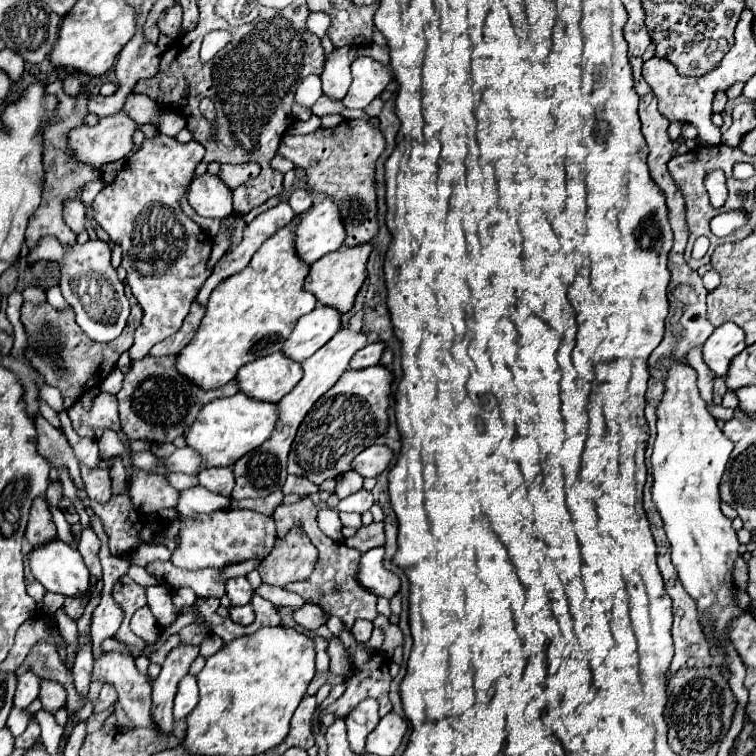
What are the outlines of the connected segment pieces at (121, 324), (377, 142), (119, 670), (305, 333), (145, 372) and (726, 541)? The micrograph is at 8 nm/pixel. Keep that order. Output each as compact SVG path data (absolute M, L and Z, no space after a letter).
M45 236L39 246L29 254L29 262L37 258L45 260L55 260L61 266L61 292L65 300L71 304L71 308L77 314L77 324L81 330L93 338L93 340L113 340L117 338L123 328L127 326L127 318L131 312L129 300L123 292L123 284L117 278L117 272L113 270L109 258L111 258L111 248L103 240L89 240L85 246L75 244L73 248L65 248L59 244L55 238Z
M345 120L343 124L327 130L321 128L307 136L287 134L279 144L279 154L289 158L295 166L305 168L307 186L315 192L333 196L341 208L347 228L347 246L369 242L377 230L377 196L375 196L375 162L385 150L383 134L365 120Z
M103 652L93 668L93 680L97 678L115 684L119 704L135 728L155 728L151 716L151 680L137 672L129 654Z
M319 304L313 312L305 314L297 324L291 336L283 344L283 354L291 360L303 362L323 344L327 344L335 332L341 328L341 312L331 310L331 306Z
M145 356L137 362L131 362L131 368L123 380L123 388L117 394L121 428L125 430L129 440L143 438L153 444L173 442L177 436L183 436L185 430L189 430L189 426L197 420L197 414L205 404L215 398L233 396L239 392L237 380L227 382L217 390L201 390L197 384L187 382L187 378L175 368L175 360L175 356Z
M675 364L669 368L669 378L665 382L665 396L657 408L657 438L655 438L655 448L651 456L653 464L653 488L651 488L651 498L653 504L657 506L663 528L667 534L667 540L671 544L671 562L677 570L677 576L685 588L685 592L695 600L697 610L699 610L699 622L703 628L705 638L709 632L713 634L709 638L711 652L715 656L725 658L723 650L723 640L729 642L729 622L735 616L741 616L745 610L737 606L737 594L739 588L735 586L733 580L733 564L739 558L739 540L737 532L731 526L731 520L721 512L721 498L719 498L719 482L725 470L725 464L729 460L729 454L733 450L733 442L725 438L721 428L717 428L715 418L707 410L707 402L701 400L699 390L697 390L697 374L691 366L687 364Z

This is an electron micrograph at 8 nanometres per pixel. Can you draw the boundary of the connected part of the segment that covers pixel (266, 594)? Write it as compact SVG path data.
M261 584L255 592L261 594L265 600L269 600L275 608L289 606L289 608L297 610L305 602L299 594L293 594L293 592L287 592L285 588L277 588L277 586L269 586L269 584Z

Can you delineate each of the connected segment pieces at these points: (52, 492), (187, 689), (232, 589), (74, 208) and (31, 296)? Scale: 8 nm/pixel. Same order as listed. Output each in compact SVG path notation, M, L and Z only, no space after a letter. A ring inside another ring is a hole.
M49 482L49 488L47 488L47 500L49 500L49 504L59 508L61 498L63 498L63 484L61 482Z
M187 674L179 682L179 690L177 690L177 696L175 696L175 710L173 710L175 720L185 720L191 714L191 710L197 706L197 702L199 702L197 680L195 680L195 676Z
M231 578L227 582L227 596L231 600L231 606L245 606L251 602L253 596L253 588L247 582L247 578Z
M71 200L65 204L65 222L67 226L75 232L75 234L81 234L85 232L85 206L81 200Z
M31 286L31 288L25 288L25 290L23 290L23 298L25 298L25 302L37 304L37 306L41 306L41 304L45 304L45 302L47 302L47 298L45 298L45 292L43 292L41 288L35 288L35 286Z

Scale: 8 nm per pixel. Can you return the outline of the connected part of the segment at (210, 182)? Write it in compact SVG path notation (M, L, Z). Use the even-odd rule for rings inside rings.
M205 172L203 176L195 176L187 190L189 206L205 218L225 218L231 214L231 188L215 176Z

